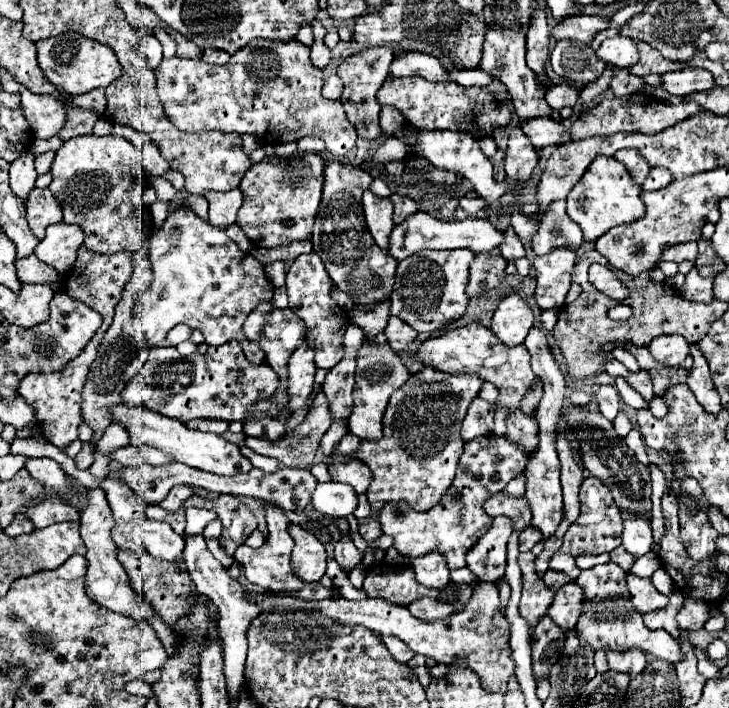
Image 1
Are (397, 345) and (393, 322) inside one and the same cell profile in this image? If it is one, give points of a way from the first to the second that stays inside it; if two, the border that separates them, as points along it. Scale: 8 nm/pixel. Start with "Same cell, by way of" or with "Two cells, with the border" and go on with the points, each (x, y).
Same cell, by way of (400, 345), (403, 342)

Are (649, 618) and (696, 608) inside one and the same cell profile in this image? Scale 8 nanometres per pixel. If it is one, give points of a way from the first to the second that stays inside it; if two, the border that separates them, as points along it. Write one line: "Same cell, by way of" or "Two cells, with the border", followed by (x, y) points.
Two cells, with the border (683, 602), (683, 607), (680, 609), (680, 611), (678, 611), (676, 619), (678, 625), (685, 632)

